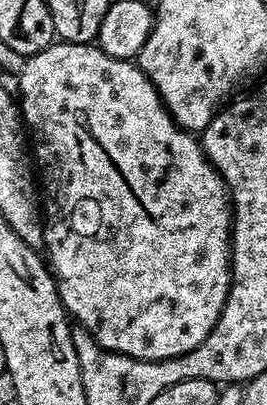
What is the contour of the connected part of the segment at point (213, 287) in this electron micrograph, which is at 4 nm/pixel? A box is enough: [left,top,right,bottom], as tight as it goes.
[18,41,232,361]

